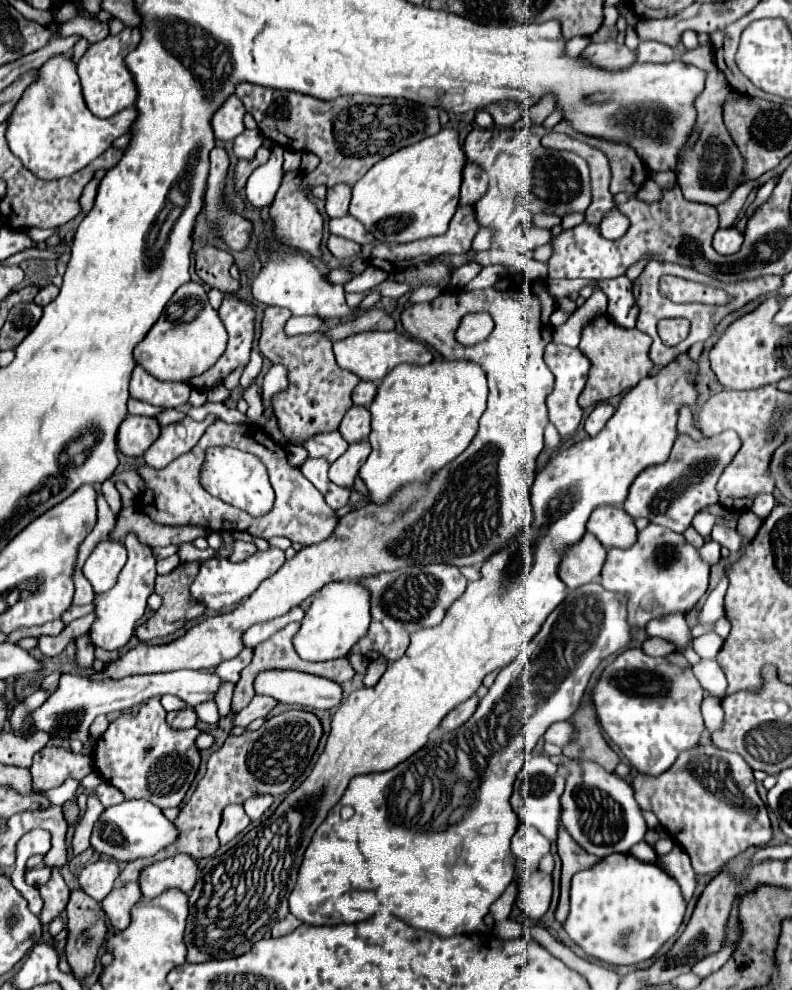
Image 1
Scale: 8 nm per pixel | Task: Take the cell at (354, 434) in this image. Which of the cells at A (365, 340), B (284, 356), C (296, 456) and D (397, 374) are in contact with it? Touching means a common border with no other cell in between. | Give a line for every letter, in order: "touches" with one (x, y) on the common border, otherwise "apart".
A: apart
B: touches (343, 416)
C: apart
D: touches (370, 423)

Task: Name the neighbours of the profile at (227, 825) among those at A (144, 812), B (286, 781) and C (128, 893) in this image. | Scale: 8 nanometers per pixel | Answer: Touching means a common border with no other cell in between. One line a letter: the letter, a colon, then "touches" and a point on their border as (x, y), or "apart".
A: apart
B: touches (221, 820)
C: apart

